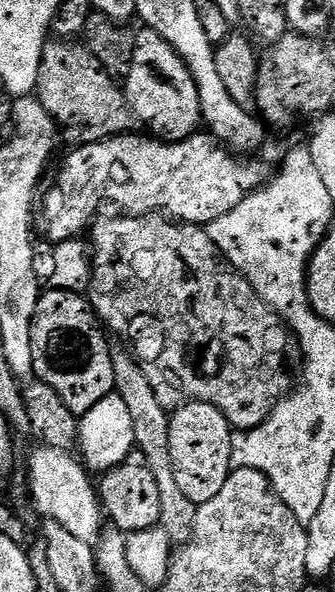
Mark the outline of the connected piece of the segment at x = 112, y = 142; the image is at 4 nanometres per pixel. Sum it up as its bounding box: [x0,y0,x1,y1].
[39,134,271,245]

